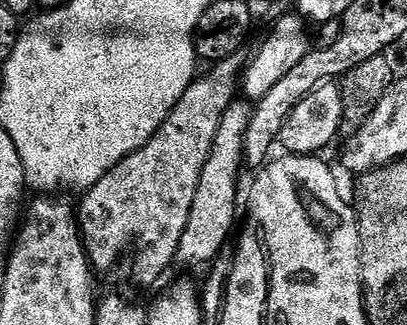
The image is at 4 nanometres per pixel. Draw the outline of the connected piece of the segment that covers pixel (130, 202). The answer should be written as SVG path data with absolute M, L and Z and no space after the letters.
M236 55L224 61L214 62L214 64L208 68L211 70L208 71L207 77L200 76L191 82L191 86L185 91L185 95L181 95L181 99L175 104L173 111L165 119L165 123L161 123L159 130L149 139L149 143L145 147L133 151L133 155L121 159L121 163L117 163L117 167L113 167L113 171L109 171L92 189L86 190L86 192L82 194L83 202L78 202L77 205L79 232L83 239L83 247L87 250L87 255L90 257L92 266L94 266L96 270L113 268L130 249L135 249L136 283L139 285L155 285L162 279L163 272L165 272L171 264L173 266L176 264L179 255L181 234L185 231L185 223L189 223L189 207L193 207L193 195L197 195L197 183L201 179L201 171L205 167L205 159L209 159L209 151L213 151L213 139L217 135L217 127L221 123L221 115L227 109L227 106L236 100L237 97L237 82L242 78L245 68L244 58L241 58L242 56Z

